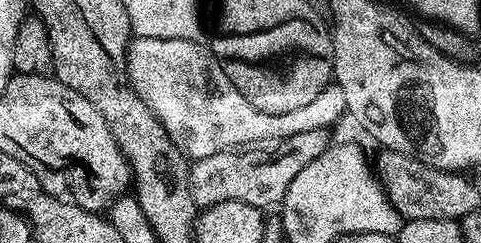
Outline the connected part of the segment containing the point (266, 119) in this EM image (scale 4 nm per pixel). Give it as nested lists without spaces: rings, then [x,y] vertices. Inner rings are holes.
[[[189,37],[182,39],[142,39],[134,38],[129,44],[127,52],[127,70],[129,83],[137,96],[145,102],[147,109],[151,111],[163,125],[165,132],[171,137],[171,141],[181,150],[182,155],[196,161],[203,157],[211,157],[211,153],[231,151],[247,147],[255,143],[275,141],[279,137],[291,137],[294,133],[307,133],[310,129],[330,128],[341,118],[346,118],[345,98],[343,89],[336,81],[326,85],[323,93],[318,93],[308,105],[302,105],[299,109],[291,109],[291,113],[263,113],[227,81],[227,73],[222,60],[213,54],[208,46],[200,47],[192,43]],[[173,97],[179,99],[175,105],[169,105]]]

